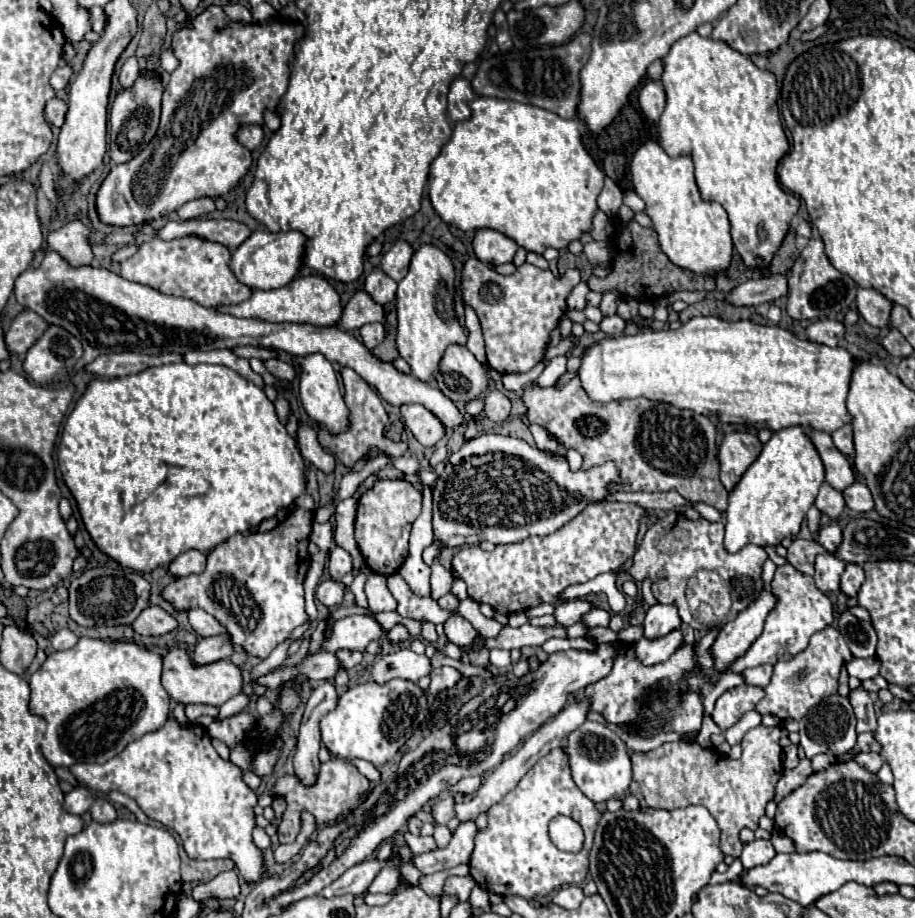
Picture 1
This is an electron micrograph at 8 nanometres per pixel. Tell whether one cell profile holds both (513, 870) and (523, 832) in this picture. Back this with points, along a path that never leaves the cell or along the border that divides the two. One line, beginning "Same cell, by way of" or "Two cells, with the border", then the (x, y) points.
Same cell, by way of (518, 872)

